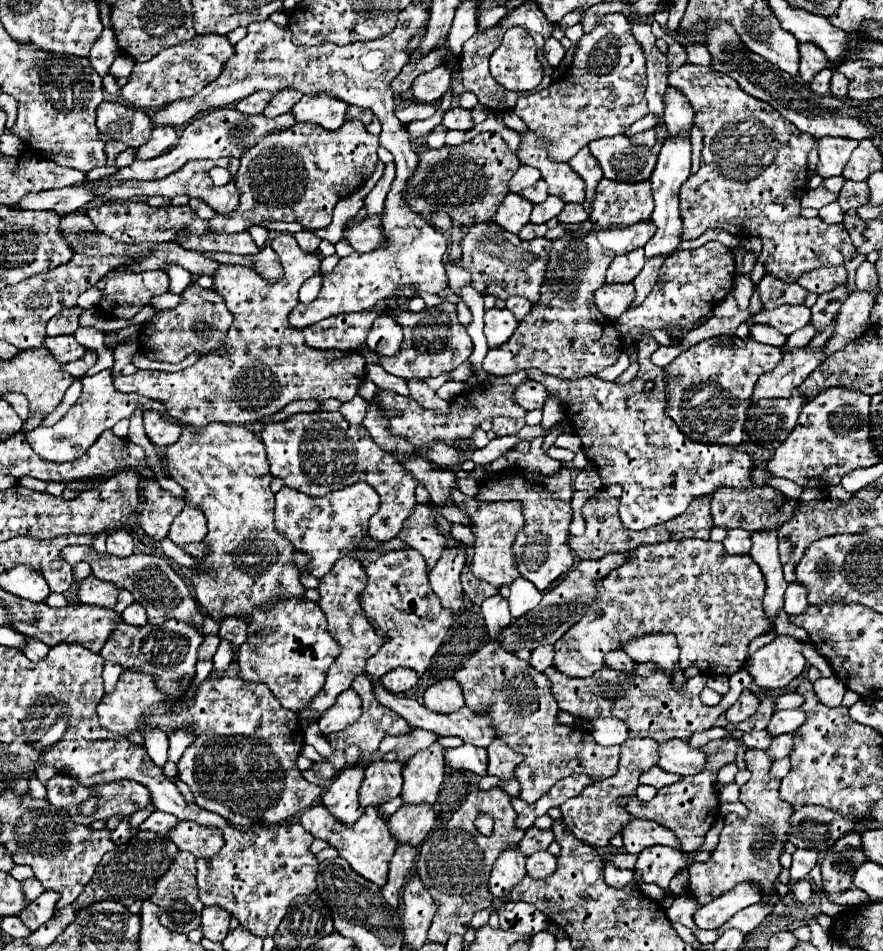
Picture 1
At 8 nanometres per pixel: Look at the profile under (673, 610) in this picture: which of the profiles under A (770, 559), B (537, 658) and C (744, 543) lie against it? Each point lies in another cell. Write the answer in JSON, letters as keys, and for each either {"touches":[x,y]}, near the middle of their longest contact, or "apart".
{"A":{"touches":[765,587]},"B":{"touches":[553,655]},"C":{"touches":[731,553]}}

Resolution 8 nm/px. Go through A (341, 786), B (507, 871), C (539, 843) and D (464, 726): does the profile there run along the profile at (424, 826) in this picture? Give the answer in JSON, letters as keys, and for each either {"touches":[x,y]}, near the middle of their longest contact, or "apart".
{"A":"apart","B":"apart","C":"apart","D":"apart"}

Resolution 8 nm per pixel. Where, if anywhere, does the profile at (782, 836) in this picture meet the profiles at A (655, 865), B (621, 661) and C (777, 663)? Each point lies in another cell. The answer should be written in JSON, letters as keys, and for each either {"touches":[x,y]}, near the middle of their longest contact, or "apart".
{"A":{"touches":[700,861]},"B":"apart","C":"apart"}

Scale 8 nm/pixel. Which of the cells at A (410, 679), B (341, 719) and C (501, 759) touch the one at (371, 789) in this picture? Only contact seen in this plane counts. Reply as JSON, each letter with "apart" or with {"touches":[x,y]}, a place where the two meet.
{"A":"apart","B":"apart","C":"apart"}

